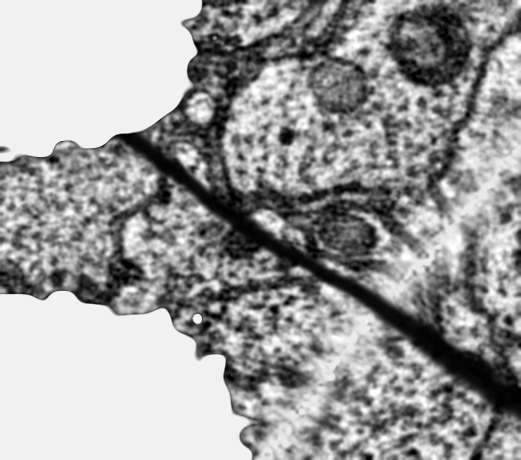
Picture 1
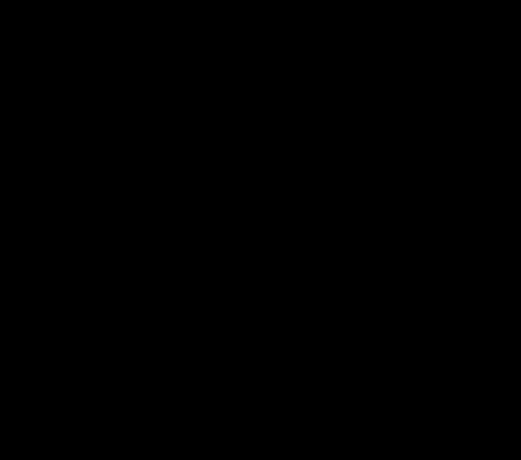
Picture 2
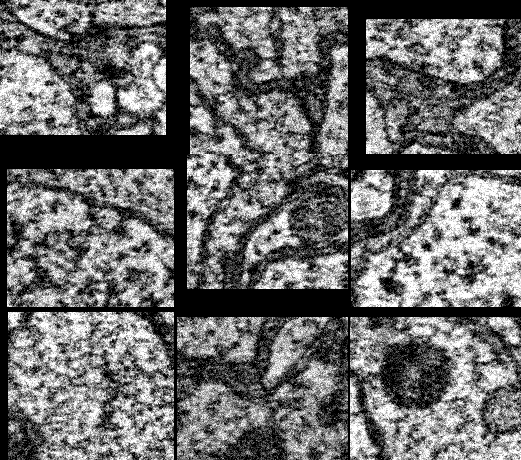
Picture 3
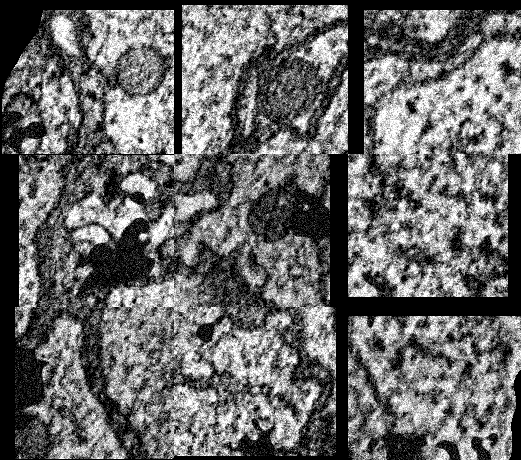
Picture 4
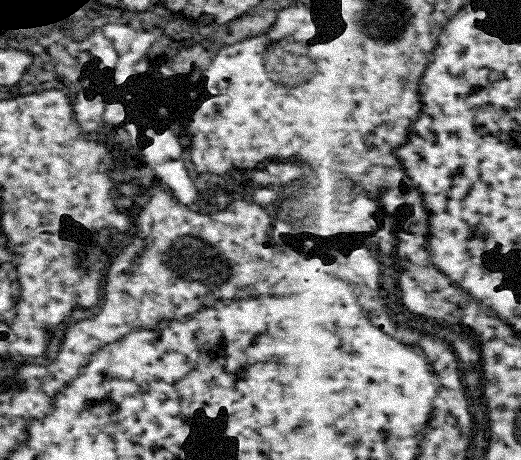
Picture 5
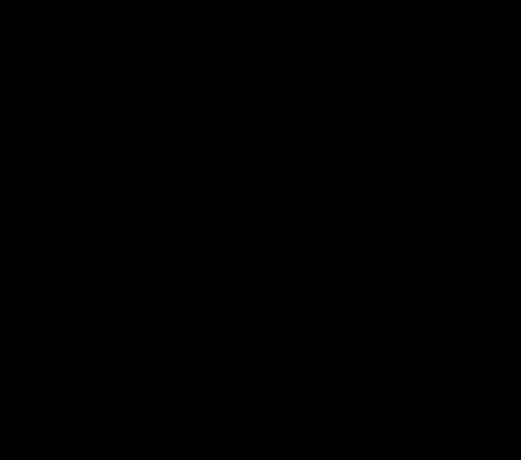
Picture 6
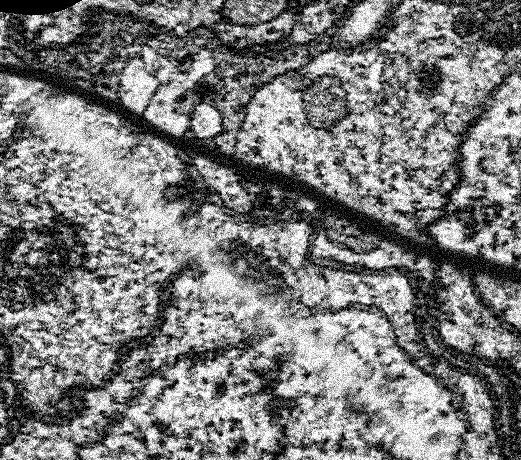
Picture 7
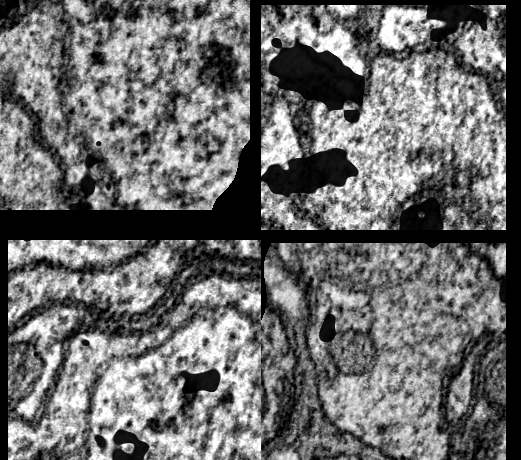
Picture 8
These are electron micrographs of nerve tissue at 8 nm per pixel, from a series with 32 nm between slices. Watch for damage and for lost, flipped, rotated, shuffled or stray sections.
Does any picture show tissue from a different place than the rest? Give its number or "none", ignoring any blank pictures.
none

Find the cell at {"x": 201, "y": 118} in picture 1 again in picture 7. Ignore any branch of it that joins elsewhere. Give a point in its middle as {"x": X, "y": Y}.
{"x": 206, "y": 122}

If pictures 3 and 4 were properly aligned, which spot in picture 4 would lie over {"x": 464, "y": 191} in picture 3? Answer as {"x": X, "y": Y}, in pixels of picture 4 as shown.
{"x": 394, "y": 106}

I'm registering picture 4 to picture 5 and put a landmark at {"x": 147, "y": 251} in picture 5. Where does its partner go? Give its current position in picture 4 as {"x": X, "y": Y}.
{"x": 253, "y": 254}

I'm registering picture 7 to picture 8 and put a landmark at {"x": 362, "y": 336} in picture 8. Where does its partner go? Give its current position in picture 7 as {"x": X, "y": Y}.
{"x": 341, "y": 106}

